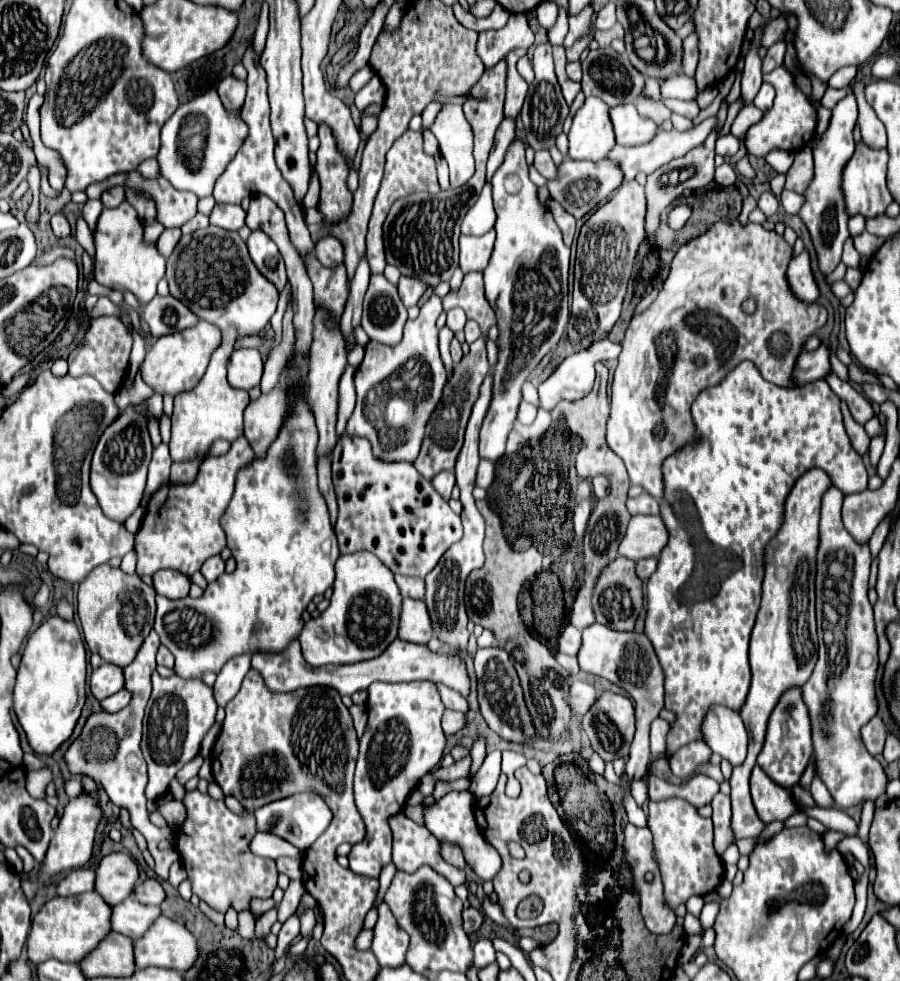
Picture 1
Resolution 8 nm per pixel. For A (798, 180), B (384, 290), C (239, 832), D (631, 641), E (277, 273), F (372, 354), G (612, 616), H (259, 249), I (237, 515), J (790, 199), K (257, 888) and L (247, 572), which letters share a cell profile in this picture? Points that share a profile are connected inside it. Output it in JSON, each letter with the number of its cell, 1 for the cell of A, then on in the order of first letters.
{"A":1,"B":2,"C":3,"D":4,"E":5,"F":6,"G":7,"H":5,"I":8,"J":9,"K":3,"L":8}

